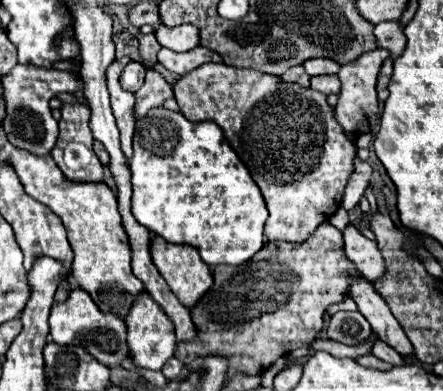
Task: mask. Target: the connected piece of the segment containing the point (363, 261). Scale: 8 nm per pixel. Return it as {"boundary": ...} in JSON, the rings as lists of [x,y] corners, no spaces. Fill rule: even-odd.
{"boundary":[[[347,224],[347,228],[343,230],[343,240],[345,254],[355,262],[365,278],[377,280],[383,276],[383,258],[373,240],[365,238],[353,224]]]}

